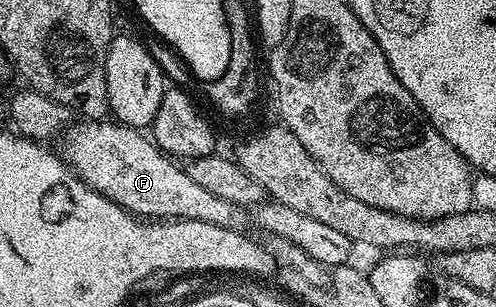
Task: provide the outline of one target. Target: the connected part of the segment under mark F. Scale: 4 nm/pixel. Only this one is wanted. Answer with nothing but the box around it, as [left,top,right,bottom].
[63,119,239,228]

